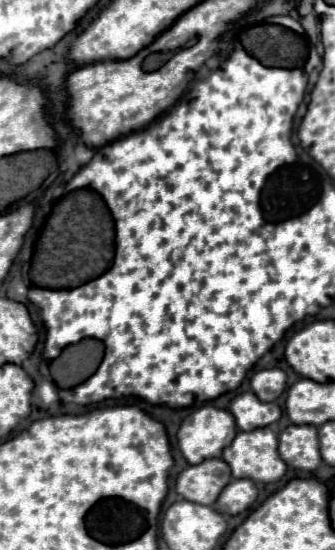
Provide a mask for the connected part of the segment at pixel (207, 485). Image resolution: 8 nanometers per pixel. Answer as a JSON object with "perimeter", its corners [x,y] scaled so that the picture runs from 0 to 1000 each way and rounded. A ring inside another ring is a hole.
{"perimeter":[[[612,835],[594,845],[564,845],[546,853],[528,867],[528,896],[546,900],[558,911],[636,918],[654,904],[654,896],[672,889],[672,882],[690,875],[690,853],[666,835]]]}

